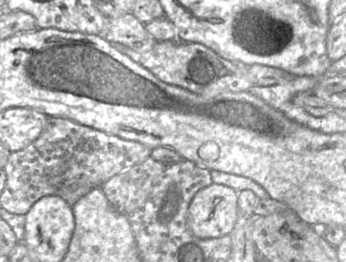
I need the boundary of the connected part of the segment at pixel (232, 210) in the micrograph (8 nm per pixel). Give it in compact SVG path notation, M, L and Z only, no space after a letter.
M211 183L193 197L187 213L190 232L199 239L230 235L239 218L238 192Z

